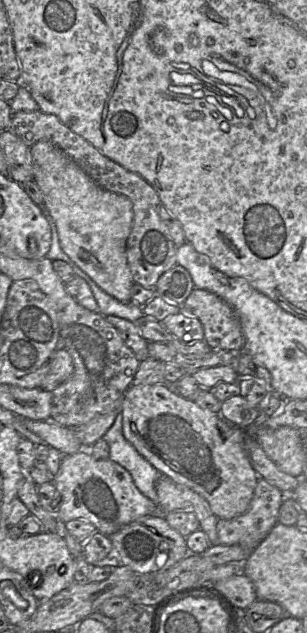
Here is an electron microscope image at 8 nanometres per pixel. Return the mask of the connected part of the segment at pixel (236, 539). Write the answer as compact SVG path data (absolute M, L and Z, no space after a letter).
M259 478L248 510L237 518L217 521L217 544L239 545L247 551L254 551L278 523L279 510L287 494Z

